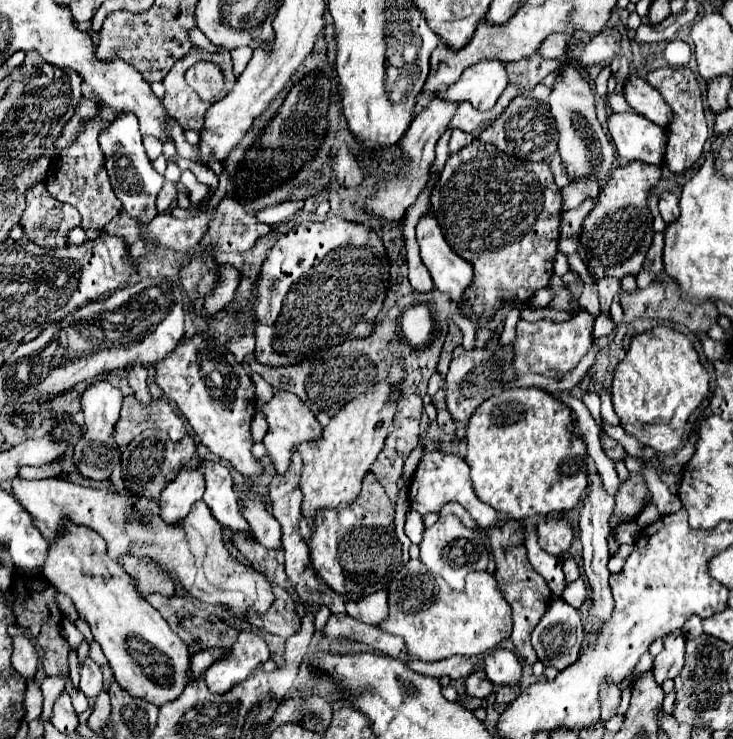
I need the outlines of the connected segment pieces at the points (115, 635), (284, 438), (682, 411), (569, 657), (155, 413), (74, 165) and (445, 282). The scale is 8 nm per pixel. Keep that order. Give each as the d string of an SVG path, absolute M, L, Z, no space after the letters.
M69 524L55 536L47 552L43 576L57 592L73 600L79 616L89 622L95 642L101 644L117 684L131 696L147 698L147 702L163 706L179 698L187 684L201 680L201 676L191 676L187 644L183 644L161 614L145 602L123 566L107 556L103 538L91 528Z
M277 390L269 402L259 402L259 408L263 410L263 414L267 418L267 426L269 426L263 444L265 444L271 460L273 460L275 470L279 474L283 474L289 468L293 446L297 446L301 442L319 440L319 436L321 436L321 424L317 422L315 414L293 392Z
M657 326L637 334L625 358L615 368L611 384L613 408L621 418L623 430L661 454L671 454L681 448L687 418L707 394L709 374L701 366L693 344L685 334L669 326Z
M553 598L541 622L533 630L533 648L537 652L539 662L543 662L543 666L553 666L561 670L561 668L571 666L579 658L583 636L585 634L583 634L583 622L581 622L579 610L565 604L561 598Z
M133 394L123 398L121 418L115 426L115 444L119 448L127 446L139 432L147 428L159 428L169 434L171 440L181 440L185 436L185 418L177 414L175 406L167 400L153 400L143 406Z
M99 106L93 118L83 120L83 130L79 132L77 140L71 142L73 146L63 148L63 152L55 156L45 178L47 192L53 198L57 198L59 202L67 202L79 210L83 218L81 220L83 230L103 230L103 226L111 222L113 216L117 216L121 210L121 200L113 194L113 188L105 170L105 156L99 146L99 132L103 132L107 124L111 124L111 118L105 118L103 106Z
M431 212L417 222L417 242L421 246L421 260L427 266L435 288L449 294L455 304L461 304L461 296L473 278L473 266L449 248Z

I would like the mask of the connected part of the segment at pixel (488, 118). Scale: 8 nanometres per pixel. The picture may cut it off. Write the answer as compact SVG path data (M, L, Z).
M509 86L503 92L501 100L495 104L495 108L493 110L487 110L487 112L479 112L471 104L463 102L463 104L459 104L455 116L451 118L449 128L459 128L463 132L473 132L481 122L493 122L497 116L501 116L501 112L507 108L509 100L513 100L515 96L517 96L517 88L515 86Z

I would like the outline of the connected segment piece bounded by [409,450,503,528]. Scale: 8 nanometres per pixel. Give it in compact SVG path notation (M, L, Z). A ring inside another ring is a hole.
M441 450L427 452L427 454L423 454L423 458L411 478L409 504L419 514L427 514L427 512L439 512L439 508L447 502L459 502L481 528L493 528L493 526L503 524L503 520L497 516L497 512L491 506L487 506L485 502L481 502L477 498L477 494L473 492L471 478L469 478L469 466L463 458L453 456L453 454L445 454Z

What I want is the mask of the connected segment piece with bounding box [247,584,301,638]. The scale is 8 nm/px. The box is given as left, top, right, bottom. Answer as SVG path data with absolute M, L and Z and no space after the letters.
M273 584L273 594L275 594L275 604L271 606L271 610L265 616L251 614L247 620L253 628L259 628L261 632L289 638L301 628L301 616L297 614L297 602L287 590L277 588L275 584Z

